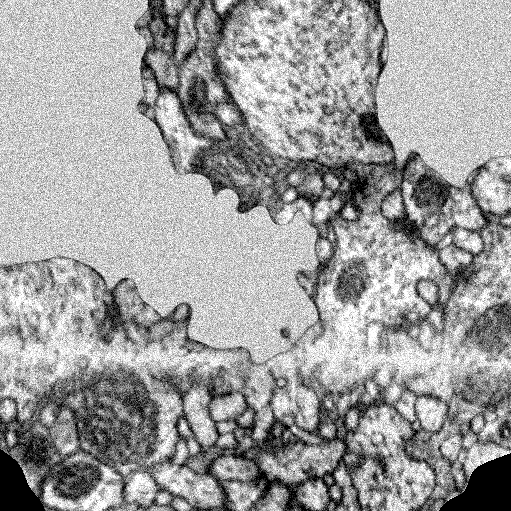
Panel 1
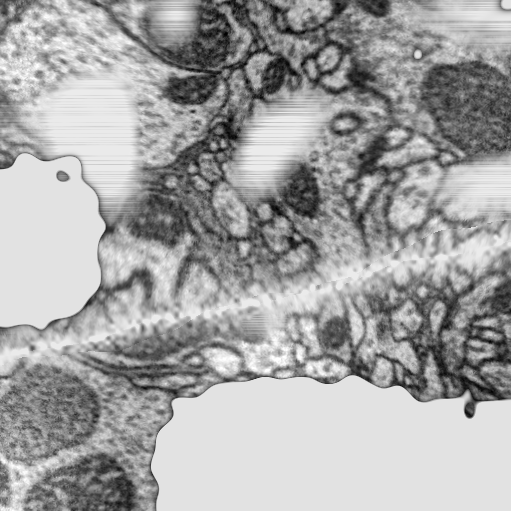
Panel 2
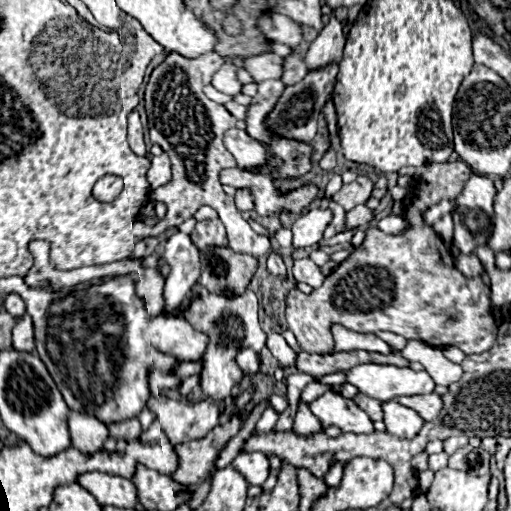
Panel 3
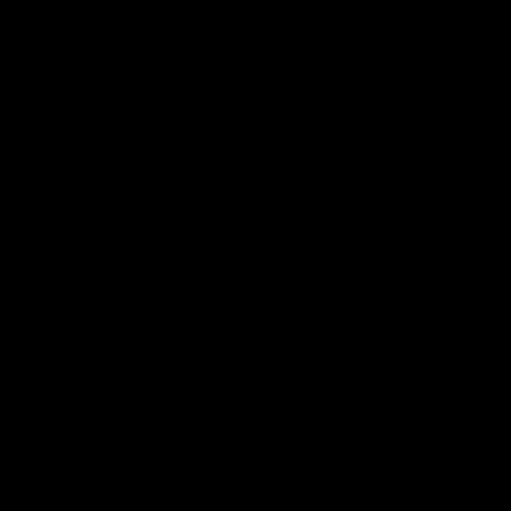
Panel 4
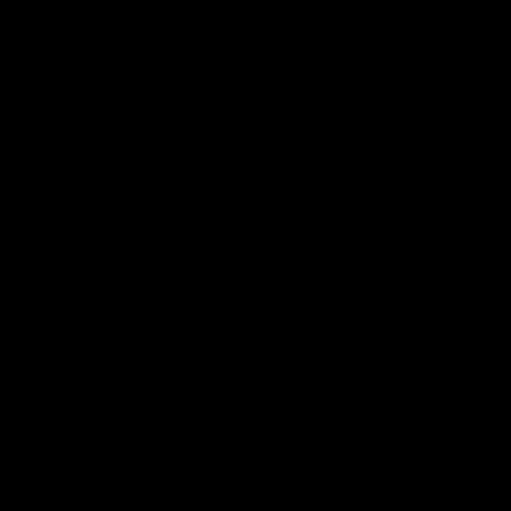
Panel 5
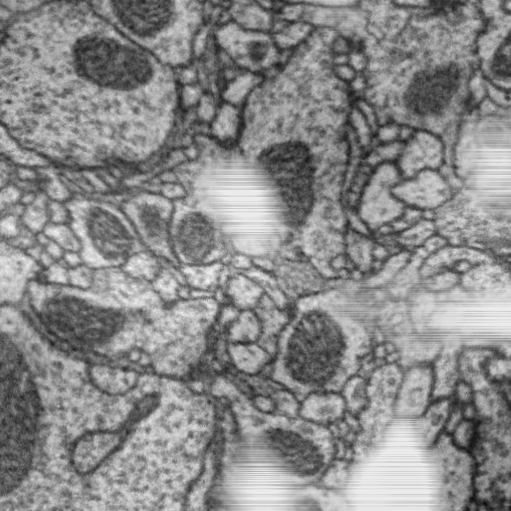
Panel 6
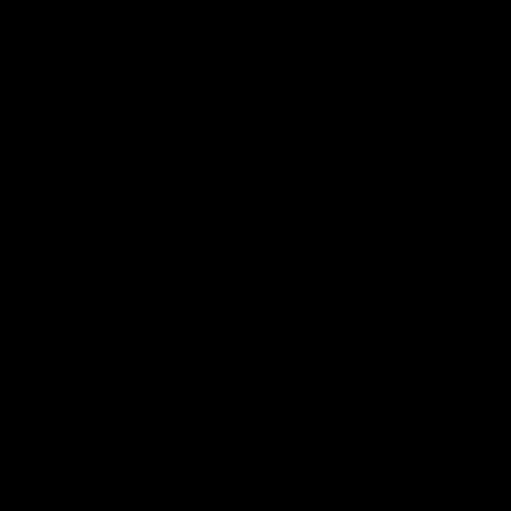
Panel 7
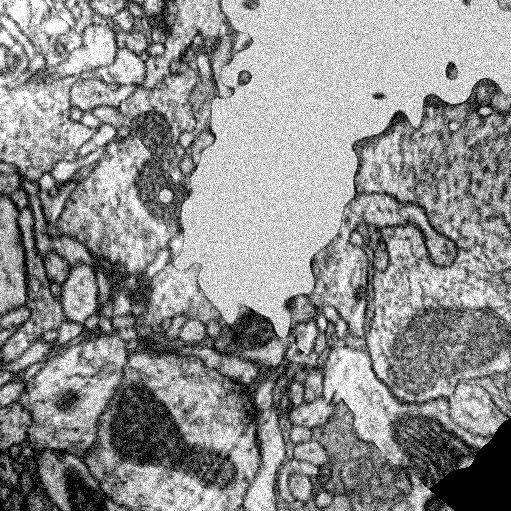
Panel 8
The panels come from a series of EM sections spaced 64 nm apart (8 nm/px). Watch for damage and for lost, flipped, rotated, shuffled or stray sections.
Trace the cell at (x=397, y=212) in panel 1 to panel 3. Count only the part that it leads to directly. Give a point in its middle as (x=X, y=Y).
(x=435, y=213)

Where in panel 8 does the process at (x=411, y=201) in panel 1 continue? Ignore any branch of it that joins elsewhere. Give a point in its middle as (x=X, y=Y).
(x=80, y=293)

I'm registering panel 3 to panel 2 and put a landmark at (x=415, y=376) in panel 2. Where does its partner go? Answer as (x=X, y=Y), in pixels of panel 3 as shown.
(x=201, y=392)

